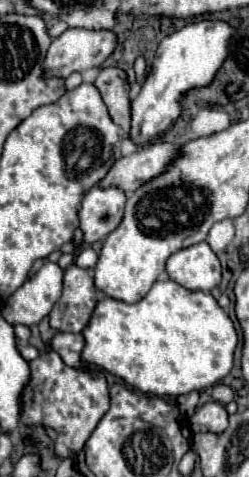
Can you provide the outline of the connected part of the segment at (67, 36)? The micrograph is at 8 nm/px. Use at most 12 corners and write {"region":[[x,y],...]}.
{"region":[[67,29],[51,41],[45,77],[99,67],[113,31]]}

